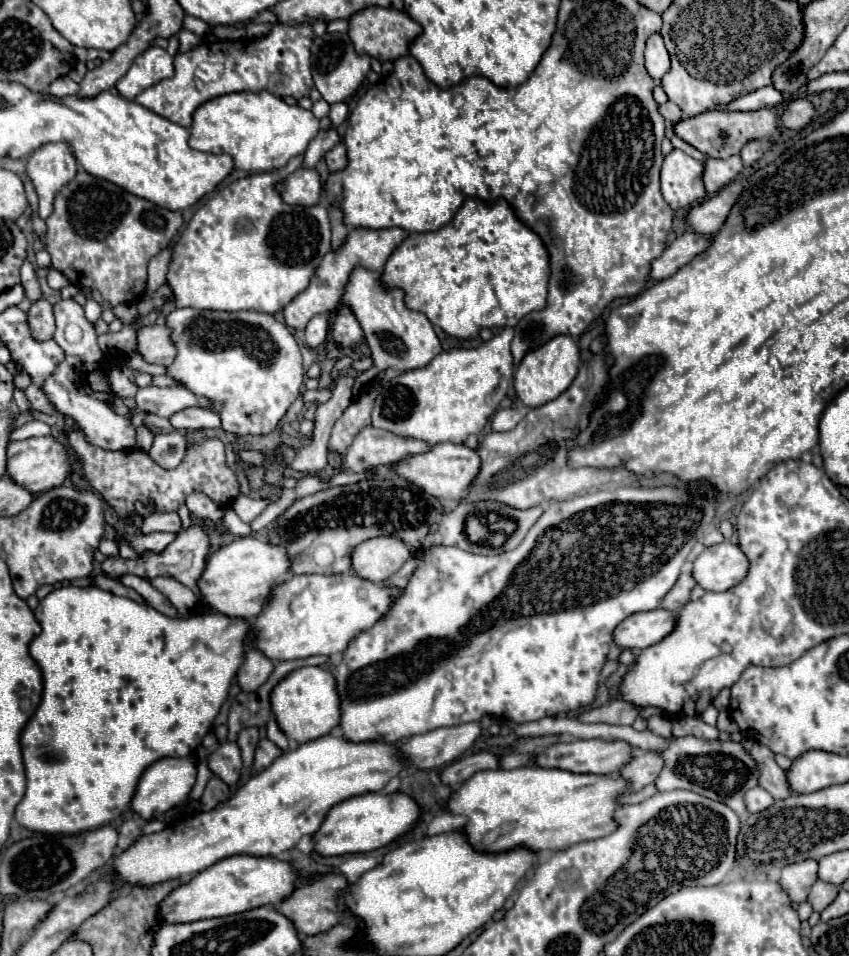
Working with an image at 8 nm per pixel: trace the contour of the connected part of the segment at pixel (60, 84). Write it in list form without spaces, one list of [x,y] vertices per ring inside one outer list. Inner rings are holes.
[[[62,76],[60,80],[56,80],[52,86],[50,86],[50,94],[54,98],[66,98],[66,96],[74,96],[78,92],[78,84],[72,82],[68,76]]]

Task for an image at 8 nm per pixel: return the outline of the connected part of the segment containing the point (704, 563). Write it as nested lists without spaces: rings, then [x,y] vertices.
[[[722,542],[706,548],[692,568],[692,578],[698,586],[710,592],[724,592],[736,586],[748,570],[748,560],[738,546]]]

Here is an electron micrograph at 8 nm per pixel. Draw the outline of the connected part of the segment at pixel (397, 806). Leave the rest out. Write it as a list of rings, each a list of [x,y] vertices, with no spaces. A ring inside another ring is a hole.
[[[368,792],[364,796],[352,796],[352,800],[342,800],[340,804],[328,810],[318,832],[312,836],[314,850],[320,856],[342,856],[342,854],[358,854],[372,852],[386,844],[390,844],[396,836],[404,834],[418,820],[420,808],[406,794],[374,794]]]

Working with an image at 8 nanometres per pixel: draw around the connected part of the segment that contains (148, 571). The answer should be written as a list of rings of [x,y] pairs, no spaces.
[[[192,526],[184,532],[180,532],[176,536],[174,542],[170,542],[166,546],[164,552],[144,552],[144,554],[138,554],[136,560],[124,560],[120,556],[114,556],[114,558],[106,558],[102,562],[102,572],[110,578],[120,578],[124,574],[136,574],[140,578],[146,578],[146,580],[152,580],[156,576],[170,576],[170,578],[176,578],[180,584],[188,586],[190,590],[194,590],[194,594],[198,594],[198,588],[196,588],[196,580],[200,578],[200,572],[204,570],[204,564],[206,564],[206,554],[208,554],[208,534],[204,532],[202,526]]]

